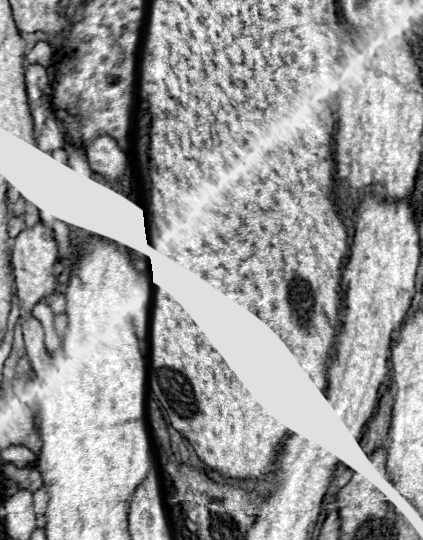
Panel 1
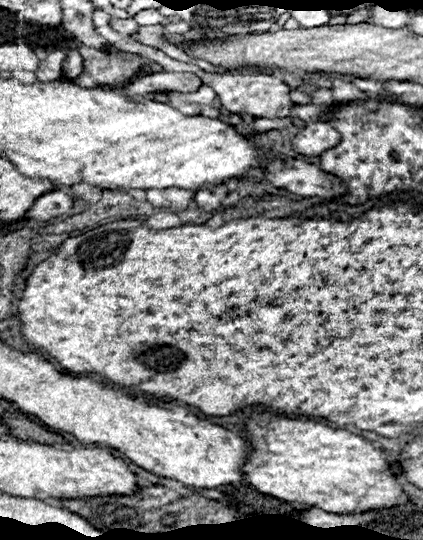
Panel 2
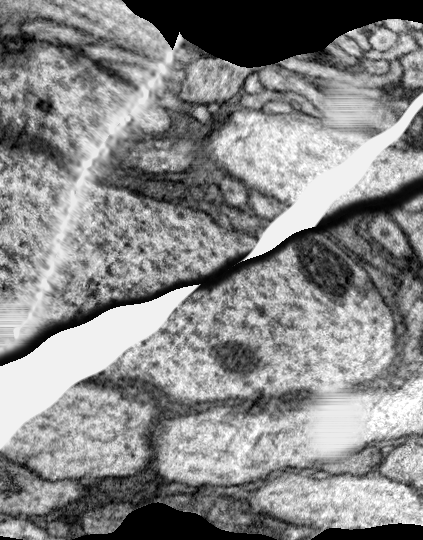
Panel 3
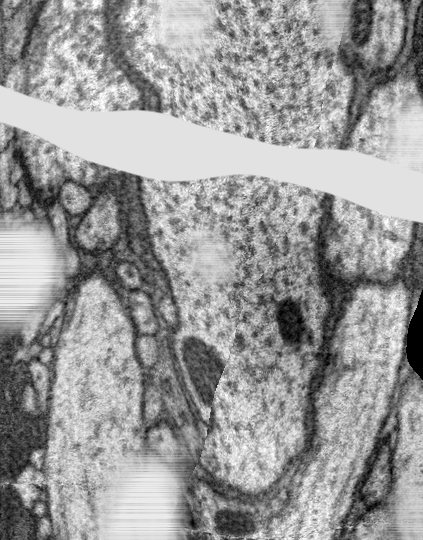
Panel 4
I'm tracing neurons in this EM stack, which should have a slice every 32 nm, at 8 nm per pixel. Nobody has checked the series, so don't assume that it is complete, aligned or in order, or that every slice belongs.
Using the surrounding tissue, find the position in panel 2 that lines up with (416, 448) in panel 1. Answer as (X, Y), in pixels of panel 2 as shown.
(8, 467)

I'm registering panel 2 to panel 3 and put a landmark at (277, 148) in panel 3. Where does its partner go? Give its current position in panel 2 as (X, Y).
(174, 144)

